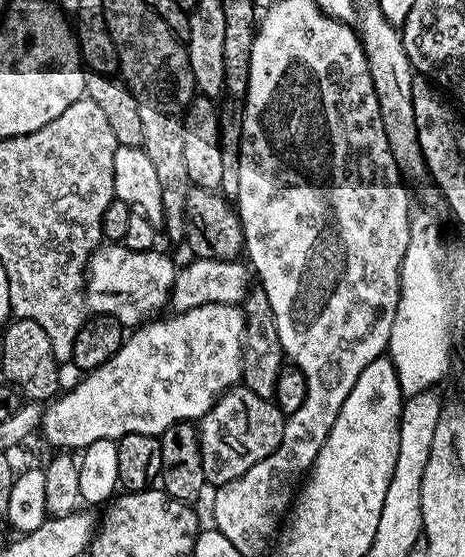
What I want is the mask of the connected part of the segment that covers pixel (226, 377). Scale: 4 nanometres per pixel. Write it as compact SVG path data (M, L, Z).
M201 304L161 318L146 321L126 335L123 346L101 368L90 371L71 391L60 393L42 411L41 434L51 446L67 452L82 452L97 440L118 440L126 434L161 435L171 425L198 420L213 408L220 394L242 379L245 315L238 305Z

